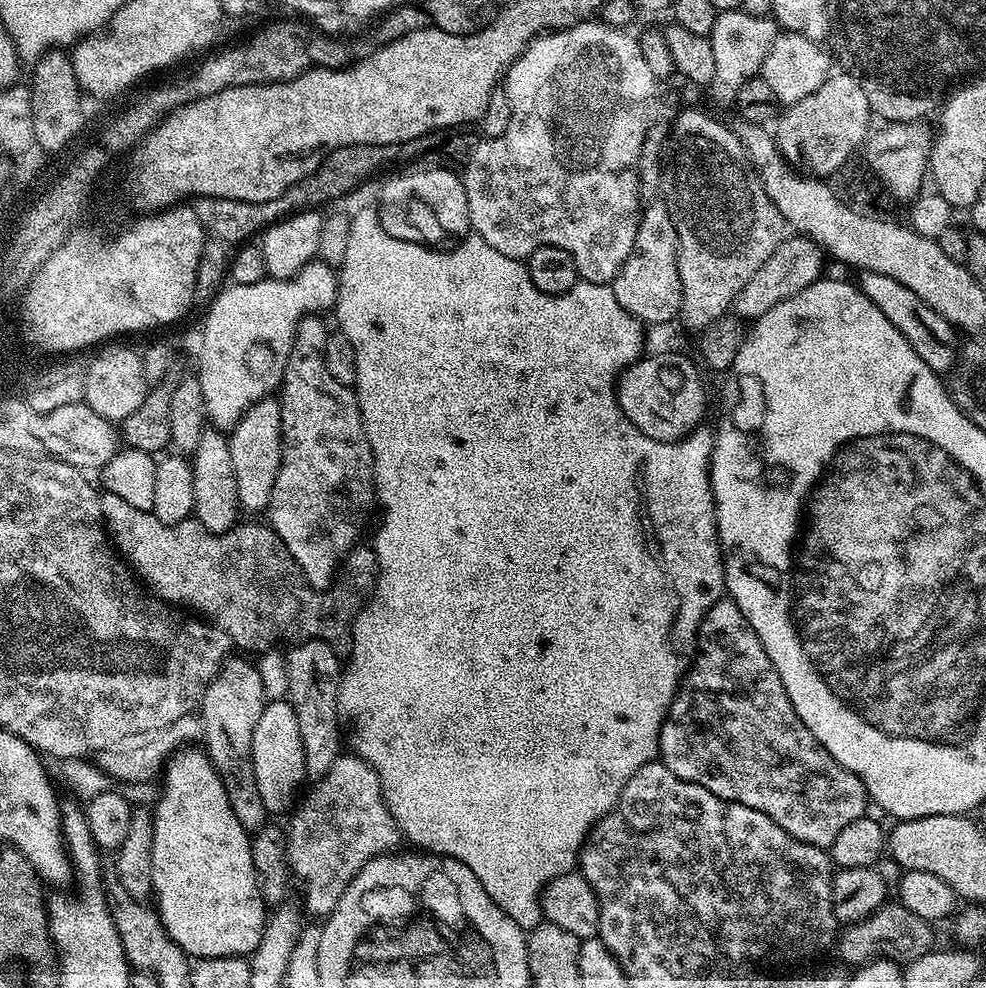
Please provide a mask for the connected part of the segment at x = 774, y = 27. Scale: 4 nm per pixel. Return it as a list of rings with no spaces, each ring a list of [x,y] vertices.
[[[719,13],[714,22],[714,30],[710,37],[714,46],[714,78],[710,85],[712,96],[722,103],[731,105],[736,99],[738,90],[746,86],[750,78],[760,75],[766,54],[778,35],[778,25],[771,18],[743,18],[741,13]]]

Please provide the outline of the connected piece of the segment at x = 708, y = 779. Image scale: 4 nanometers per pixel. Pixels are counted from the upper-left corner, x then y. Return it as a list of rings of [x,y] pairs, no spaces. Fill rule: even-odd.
[[[722,598],[710,606],[700,623],[696,651],[668,708],[668,717],[662,722],[659,759],[678,778],[694,782],[710,794],[718,794],[718,798],[766,814],[786,834],[802,842],[831,849],[838,833],[864,816],[869,801],[864,783],[841,766],[810,734],[806,722],[798,718],[774,662],[770,662],[758,634],[746,622],[746,614],[732,599]]]

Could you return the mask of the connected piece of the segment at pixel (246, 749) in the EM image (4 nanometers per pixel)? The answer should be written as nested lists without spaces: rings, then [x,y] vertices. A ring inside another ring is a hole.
[[[229,655],[215,678],[204,687],[204,695],[198,705],[198,719],[202,725],[203,751],[207,752],[218,778],[222,778],[222,786],[226,786],[230,810],[234,810],[234,818],[242,822],[248,833],[255,834],[270,816],[262,806],[258,782],[254,782],[252,761],[252,731],[254,726],[258,726],[266,699],[257,665],[240,656]]]

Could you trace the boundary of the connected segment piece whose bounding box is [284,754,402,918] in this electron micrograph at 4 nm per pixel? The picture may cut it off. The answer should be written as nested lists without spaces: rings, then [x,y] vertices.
[[[342,754],[322,774],[308,792],[308,797],[301,799],[291,813],[292,821],[286,824],[284,841],[285,855],[288,856],[288,871],[291,879],[300,883],[300,892],[304,895],[302,908],[309,917],[326,918],[334,910],[338,898],[346,886],[358,874],[358,870],[376,856],[383,856],[401,843],[402,833],[395,818],[384,805],[384,791],[380,788],[380,779],[376,771],[355,754]]]

